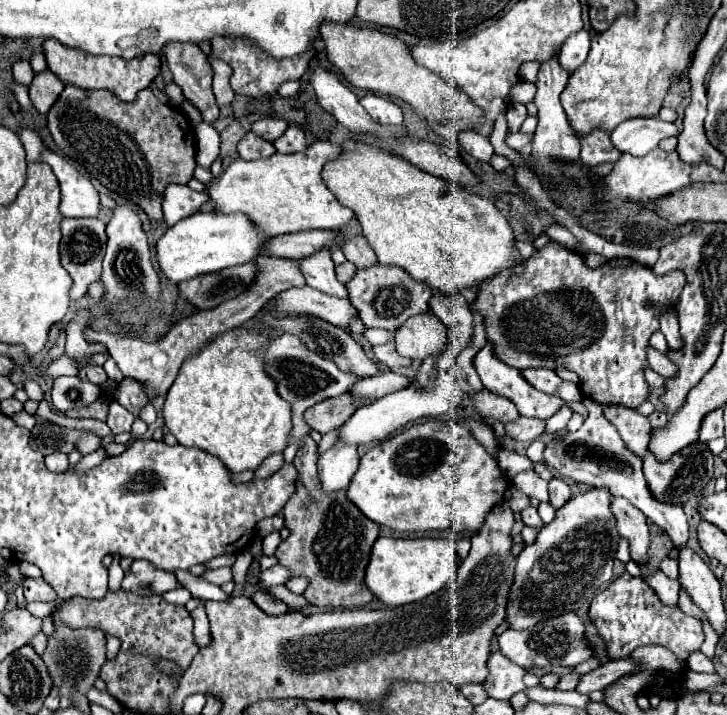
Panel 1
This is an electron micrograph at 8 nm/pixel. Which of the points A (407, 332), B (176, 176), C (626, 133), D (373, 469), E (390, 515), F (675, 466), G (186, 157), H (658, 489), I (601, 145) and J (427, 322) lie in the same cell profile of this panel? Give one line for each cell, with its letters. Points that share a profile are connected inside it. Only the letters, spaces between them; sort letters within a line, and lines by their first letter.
A J
B G
C
D E
F H
I

